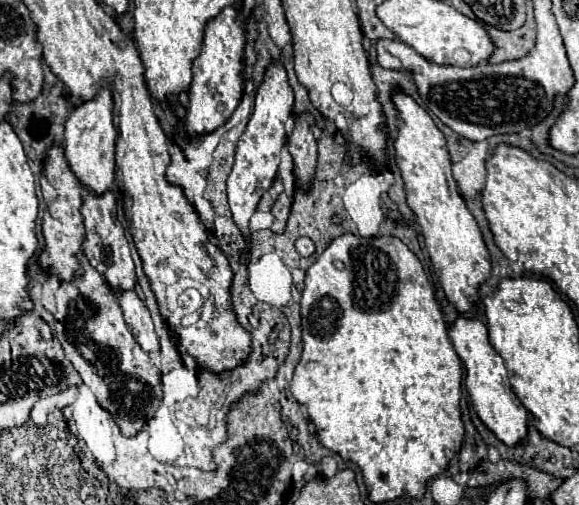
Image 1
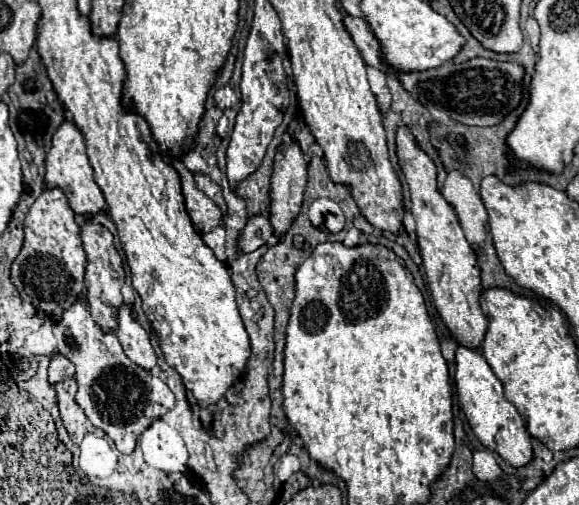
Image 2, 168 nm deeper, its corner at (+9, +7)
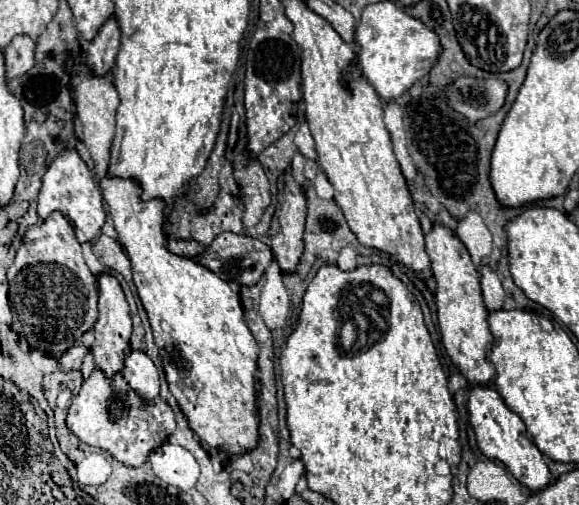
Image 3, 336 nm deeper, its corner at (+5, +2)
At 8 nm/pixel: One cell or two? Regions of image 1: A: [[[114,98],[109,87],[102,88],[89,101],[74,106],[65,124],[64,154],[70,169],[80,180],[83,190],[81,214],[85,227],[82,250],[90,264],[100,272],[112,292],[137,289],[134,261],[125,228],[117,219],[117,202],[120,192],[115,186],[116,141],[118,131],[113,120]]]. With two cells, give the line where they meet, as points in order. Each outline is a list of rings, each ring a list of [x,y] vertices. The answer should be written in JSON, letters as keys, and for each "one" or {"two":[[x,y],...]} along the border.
{"A":{"two":[[84,189],[89,187],[98,194],[104,190],[115,189]]}}

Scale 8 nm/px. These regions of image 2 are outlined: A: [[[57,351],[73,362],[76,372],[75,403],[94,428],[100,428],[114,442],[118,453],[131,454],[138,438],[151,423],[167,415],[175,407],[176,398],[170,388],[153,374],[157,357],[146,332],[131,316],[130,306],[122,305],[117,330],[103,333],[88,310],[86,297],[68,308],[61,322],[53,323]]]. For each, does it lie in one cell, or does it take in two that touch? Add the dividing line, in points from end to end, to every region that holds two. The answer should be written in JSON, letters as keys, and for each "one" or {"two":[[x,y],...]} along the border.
{"A":{"two":[[114,333],[122,347],[122,351],[138,366],[151,371]]}}

